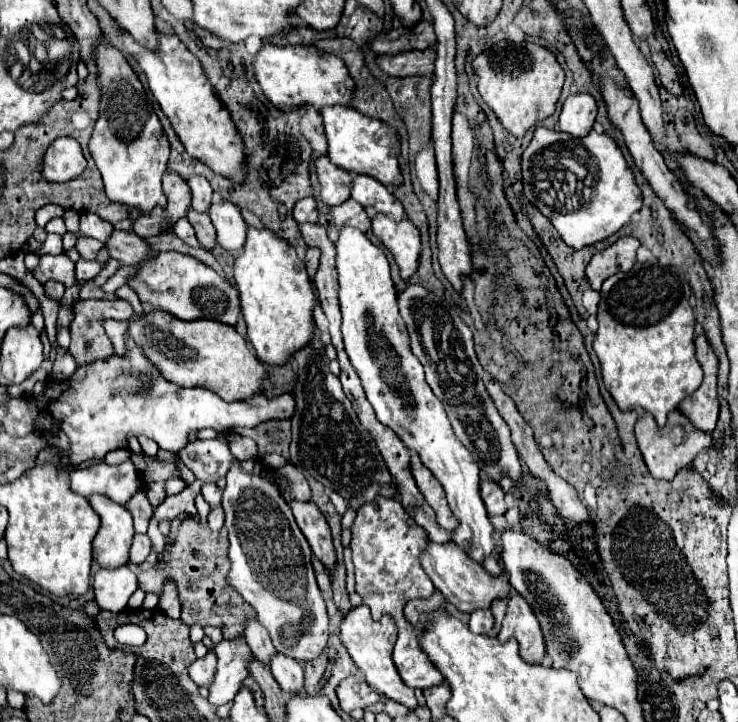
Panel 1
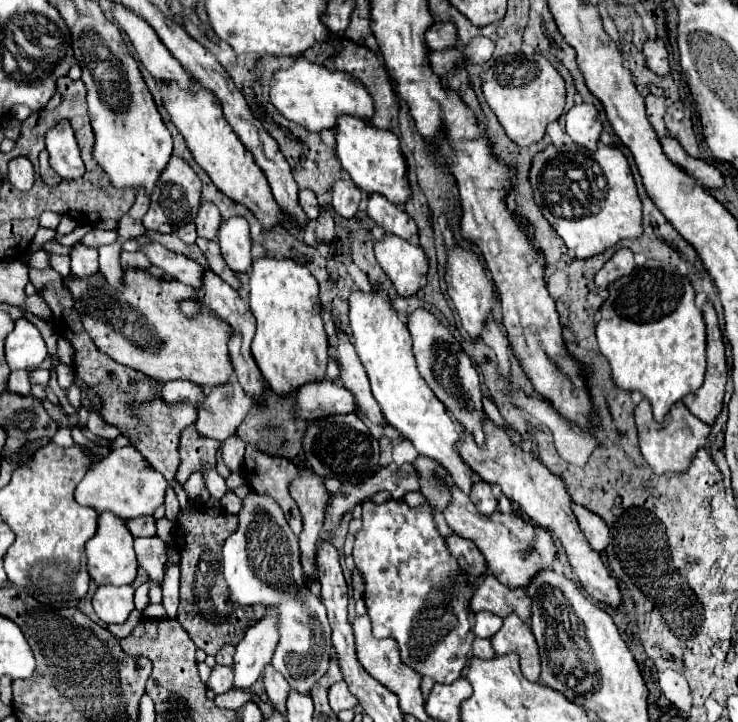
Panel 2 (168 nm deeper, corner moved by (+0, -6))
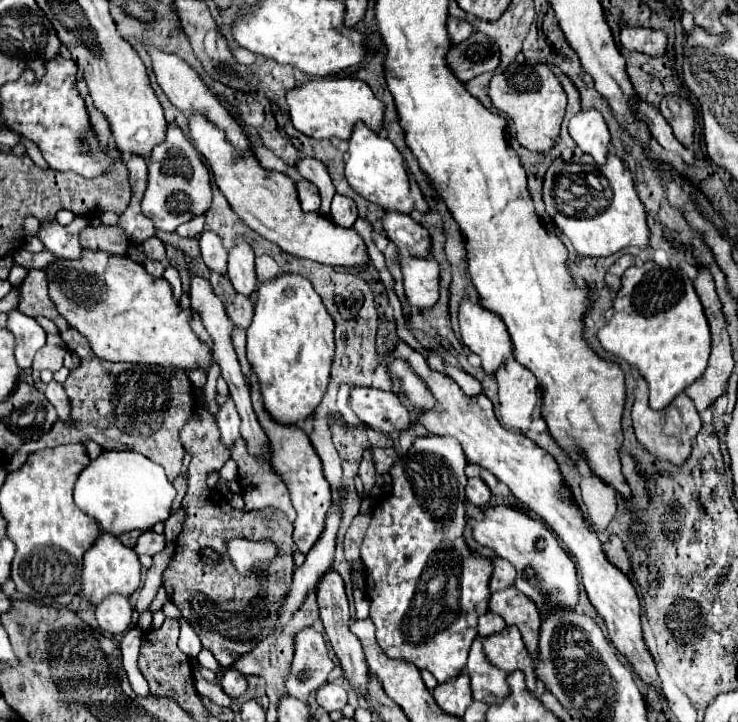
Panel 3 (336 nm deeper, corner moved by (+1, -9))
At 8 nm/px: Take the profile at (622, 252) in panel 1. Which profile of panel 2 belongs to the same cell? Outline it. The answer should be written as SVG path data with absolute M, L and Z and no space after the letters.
M620 248L618 252L614 252L614 256L606 262L606 266L602 266L602 270L598 270L598 274L594 276L596 286L598 288L606 288L610 282L630 274L634 270L634 252L630 248Z

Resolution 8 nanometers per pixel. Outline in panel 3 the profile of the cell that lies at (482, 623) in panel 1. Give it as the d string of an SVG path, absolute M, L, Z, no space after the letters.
M485 613L479 619L479 635L481 637L487 637L487 635L503 631L503 629L505 629L505 621L503 621L503 617L499 617L495 613Z

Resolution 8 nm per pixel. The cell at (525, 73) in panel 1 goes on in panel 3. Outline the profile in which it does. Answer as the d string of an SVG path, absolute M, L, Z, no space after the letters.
M511 63L505 71L495 73L489 83L489 95L493 107L505 113L515 123L517 141L529 151L549 151L557 137L565 117L567 95L553 75L553 71L543 63Z

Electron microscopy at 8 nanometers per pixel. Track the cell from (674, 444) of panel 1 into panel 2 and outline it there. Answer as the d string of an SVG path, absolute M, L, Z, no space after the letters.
M644 398L636 406L636 426L638 426L638 438L640 438L642 456L650 464L650 468L654 470L654 474L658 474L658 476L666 474L666 472L684 472L690 466L692 458L696 456L698 448L710 436L710 426L704 424L702 420L698 420L696 416L692 416L682 402L674 404L672 410L666 414L664 422L658 424L652 418L650 402Z

